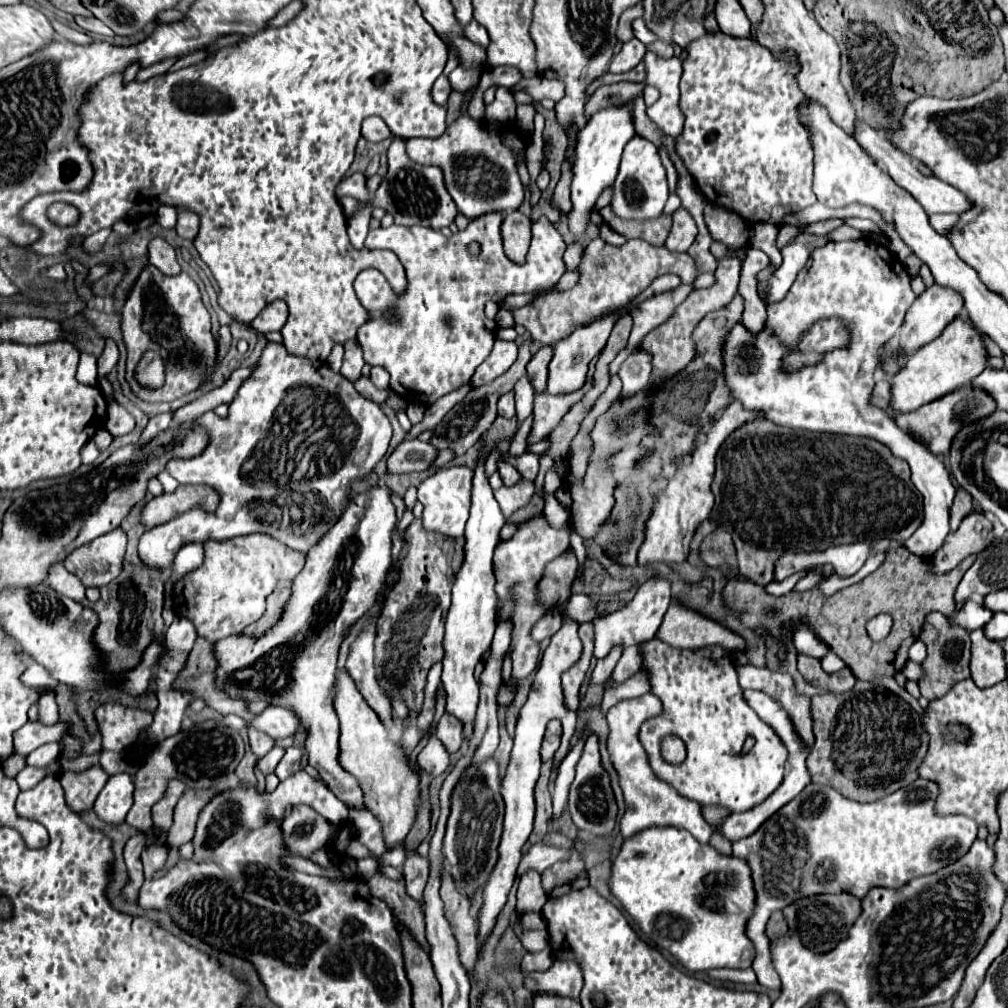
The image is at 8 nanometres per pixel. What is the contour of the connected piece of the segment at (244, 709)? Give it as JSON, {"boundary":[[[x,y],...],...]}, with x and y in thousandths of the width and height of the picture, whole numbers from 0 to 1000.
{"boundary":[[[195,633],[189,649],[188,649],[188,657],[182,665],[182,669],[178,669],[174,683],[186,685],[189,687],[193,692],[203,692],[205,700],[219,706],[219,708],[235,708],[243,714],[253,712],[253,708],[247,704],[247,696],[229,692],[227,688],[221,688],[221,685],[217,685],[213,681],[213,649],[211,649],[211,637],[203,635],[203,633]]]}

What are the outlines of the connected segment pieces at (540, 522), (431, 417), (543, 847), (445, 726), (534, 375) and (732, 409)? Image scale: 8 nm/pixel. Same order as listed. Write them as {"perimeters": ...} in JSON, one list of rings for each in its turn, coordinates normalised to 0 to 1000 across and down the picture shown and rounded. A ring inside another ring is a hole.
{"perimeters":[[[[531,510],[519,518],[513,520],[513,528],[504,536],[493,542],[489,552],[489,567],[491,567],[491,587],[495,591],[495,605],[493,605],[493,617],[505,615],[509,619],[509,635],[501,651],[507,651],[509,657],[509,671],[511,673],[523,673],[535,659],[535,637],[527,633],[527,623],[531,617],[543,607],[543,603],[535,597],[535,575],[539,573],[541,562],[561,550],[566,544],[564,528],[563,526],[551,526],[543,518],[539,510]]],[[[465,381],[465,383],[455,383],[455,387],[449,387],[447,391],[441,391],[439,395],[436,395],[432,401],[424,403],[424,409],[422,409],[420,419],[416,419],[414,423],[410,423],[410,425],[406,427],[406,431],[404,431],[404,435],[412,435],[418,427],[424,427],[424,425],[430,427],[430,425],[439,417],[439,413],[441,413],[453,399],[459,397],[459,393],[461,393],[465,387],[467,387],[467,381]]],[[[533,835],[525,841],[525,845],[519,849],[513,867],[519,867],[525,861],[531,861],[535,865],[539,865],[543,859],[549,859],[551,855],[557,855],[559,851],[566,851],[566,843],[563,841],[553,841],[553,839],[545,839],[541,835]]],[[[439,708],[436,718],[434,718],[434,726],[432,730],[439,736],[441,744],[445,744],[445,748],[453,748],[457,744],[459,738],[459,720],[453,712],[447,712],[445,708]]],[[[539,343],[523,361],[523,375],[531,385],[531,389],[539,389],[543,385],[543,363],[545,363],[547,351],[549,351],[549,345]]],[[[727,399],[725,403],[721,403],[709,415],[705,427],[701,429],[699,440],[689,442],[686,448],[686,456],[682,460],[674,460],[670,470],[666,474],[662,474],[662,482],[650,490],[650,502],[648,502],[646,514],[640,522],[640,536],[638,536],[638,542],[634,544],[634,560],[636,562],[642,562],[650,556],[666,560],[666,558],[678,558],[682,554],[684,538],[688,534],[691,520],[703,512],[703,508],[709,500],[709,492],[705,488],[705,478],[709,472],[711,446],[729,425],[733,425],[749,415],[757,415],[757,411],[749,411],[749,407],[737,405],[735,399]]]]}

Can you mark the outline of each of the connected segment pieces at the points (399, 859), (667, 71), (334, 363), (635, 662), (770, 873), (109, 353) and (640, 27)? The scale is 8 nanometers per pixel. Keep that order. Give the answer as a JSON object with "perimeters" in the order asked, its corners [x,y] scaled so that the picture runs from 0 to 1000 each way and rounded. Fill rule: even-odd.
{"perimeters":[[[[399,839],[392,840],[389,844],[383,845],[378,849],[375,865],[378,865],[378,861],[382,859],[392,859],[392,861],[398,861],[400,863],[400,858],[403,853],[403,847]]],[[[650,52],[640,54],[642,83],[654,87],[655,96],[650,103],[642,106],[644,117],[664,135],[674,135],[678,129],[680,116],[674,106],[676,79],[676,60],[656,58]],[[656,113],[660,119],[656,119]]],[[[334,341],[334,343],[330,345],[330,349],[328,349],[328,353],[324,355],[324,361],[328,363],[328,367],[336,369],[336,367],[338,367],[338,359],[340,359],[340,343]]],[[[624,641],[624,643],[618,645],[618,649],[616,649],[616,653],[610,661],[610,667],[606,671],[608,677],[618,677],[618,675],[622,675],[624,671],[628,671],[630,667],[636,665],[636,657],[634,657],[636,651],[632,647],[634,647],[632,641]]],[[[916,772],[864,798],[842,794],[824,780],[803,778],[749,827],[727,835],[727,847],[737,849],[747,863],[751,899],[741,917],[741,929],[751,940],[747,962],[755,978],[775,980],[775,970],[767,958],[763,933],[759,929],[759,917],[769,903],[805,887],[842,885],[856,891],[870,879],[892,881],[904,871],[930,865],[959,847],[969,831],[969,815],[947,808],[930,810],[930,790],[930,776]]],[[[106,335],[102,351],[96,355],[96,379],[98,379],[98,375],[104,375],[114,365],[116,355],[118,355],[118,347],[116,347],[114,337]]],[[[632,18],[632,20],[628,22],[628,28],[630,28],[630,38],[634,38],[638,44],[646,44],[646,42],[652,40],[650,34],[646,34],[646,30],[642,28],[642,24],[640,24],[638,18]]]]}

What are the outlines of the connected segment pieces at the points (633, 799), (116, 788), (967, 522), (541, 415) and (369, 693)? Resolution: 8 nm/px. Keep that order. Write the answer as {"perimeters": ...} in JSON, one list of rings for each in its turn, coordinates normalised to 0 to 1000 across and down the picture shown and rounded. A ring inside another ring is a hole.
{"perimeters":[[[[640,688],[628,694],[620,694],[612,700],[608,700],[602,708],[602,718],[604,718],[604,730],[602,730],[602,746],[606,752],[606,758],[614,770],[614,780],[618,784],[620,792],[620,808],[614,815],[618,831],[626,831],[632,825],[646,821],[646,819],[670,819],[686,825],[695,837],[701,837],[705,829],[705,821],[701,819],[696,809],[696,802],[689,798],[689,794],[684,794],[680,790],[674,790],[666,778],[658,776],[652,772],[652,768],[644,760],[644,752],[634,736],[634,720],[648,710],[654,710],[658,706],[658,698],[654,696],[652,690]]],[[[114,768],[96,790],[92,804],[106,815],[122,815],[130,804],[132,784],[134,780],[130,768]]],[[[963,508],[955,514],[949,528],[939,530],[936,542],[926,552],[926,565],[930,569],[941,567],[951,562],[961,550],[971,550],[985,536],[985,520],[975,508]]],[[[584,377],[576,387],[572,389],[566,389],[566,391],[561,391],[561,393],[547,393],[543,389],[539,391],[533,391],[531,393],[531,405],[529,405],[529,413],[531,413],[531,419],[529,419],[529,427],[523,435],[525,440],[529,438],[535,438],[539,435],[543,435],[551,423],[555,421],[555,417],[559,415],[559,411],[578,395],[578,391],[588,383],[588,377]]],[[[366,615],[362,619],[360,627],[356,629],[356,633],[348,639],[348,647],[346,647],[342,663],[344,663],[344,669],[350,673],[358,690],[364,694],[364,698],[376,710],[376,714],[382,720],[392,720],[392,712],[390,712],[386,692],[378,685],[374,671],[372,671],[370,635],[372,635],[372,615]]]]}

